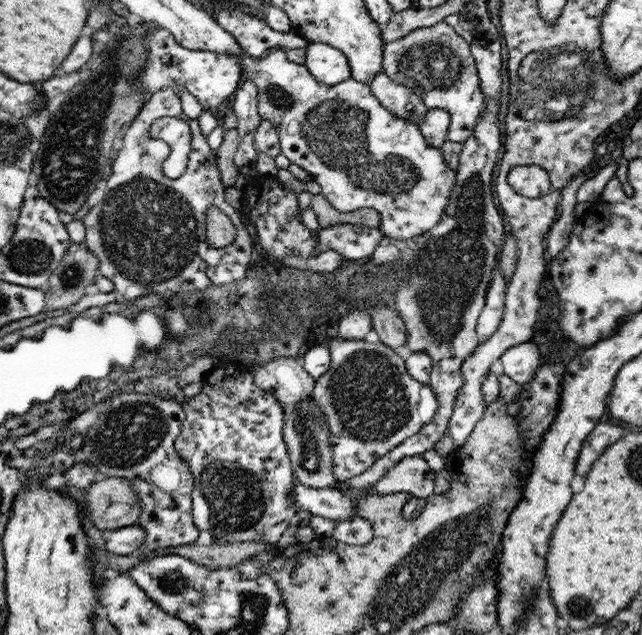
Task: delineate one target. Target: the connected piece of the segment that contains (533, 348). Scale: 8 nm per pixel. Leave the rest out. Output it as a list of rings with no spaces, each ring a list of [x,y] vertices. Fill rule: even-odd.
[[[532,340],[512,346],[500,357],[503,375],[520,385],[532,381],[537,368],[542,363],[543,353],[539,352],[536,342]]]

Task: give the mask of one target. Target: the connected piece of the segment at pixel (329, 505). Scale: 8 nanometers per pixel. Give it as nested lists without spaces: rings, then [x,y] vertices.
[[[295,480],[293,492],[294,502],[300,510],[308,510],[312,515],[330,518],[330,520],[352,520],[357,506],[351,496],[345,496],[334,488],[308,488]]]

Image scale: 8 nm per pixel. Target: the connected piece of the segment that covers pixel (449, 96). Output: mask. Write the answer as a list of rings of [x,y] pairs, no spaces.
[[[442,21],[417,28],[395,41],[383,43],[381,70],[394,82],[406,85],[424,102],[427,109],[442,109],[450,115],[447,140],[463,143],[472,136],[480,113],[486,110],[476,60],[464,40],[448,23]]]

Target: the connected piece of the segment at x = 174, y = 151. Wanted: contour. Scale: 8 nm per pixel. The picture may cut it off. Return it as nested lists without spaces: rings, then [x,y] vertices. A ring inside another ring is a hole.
[[[157,118],[151,124],[149,135],[154,140],[163,141],[169,154],[163,162],[163,173],[171,179],[177,179],[186,170],[191,151],[191,128],[179,118]]]

